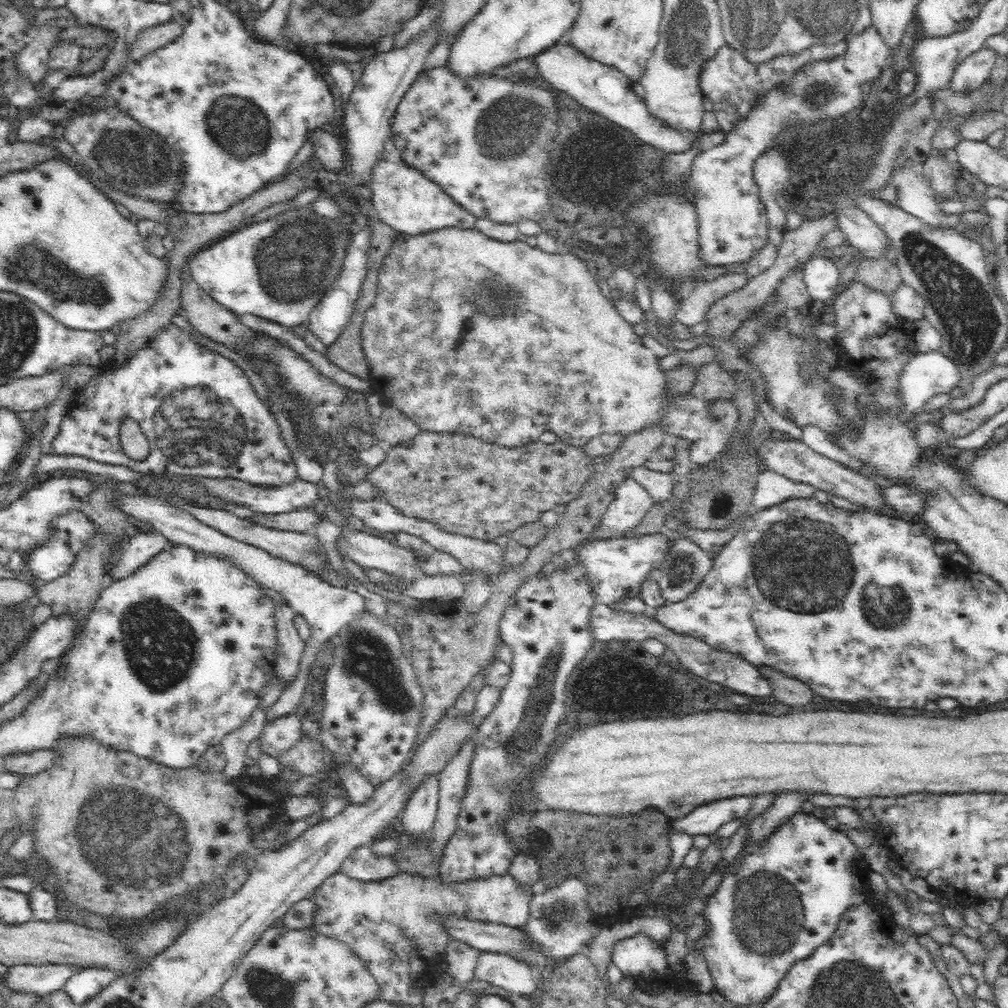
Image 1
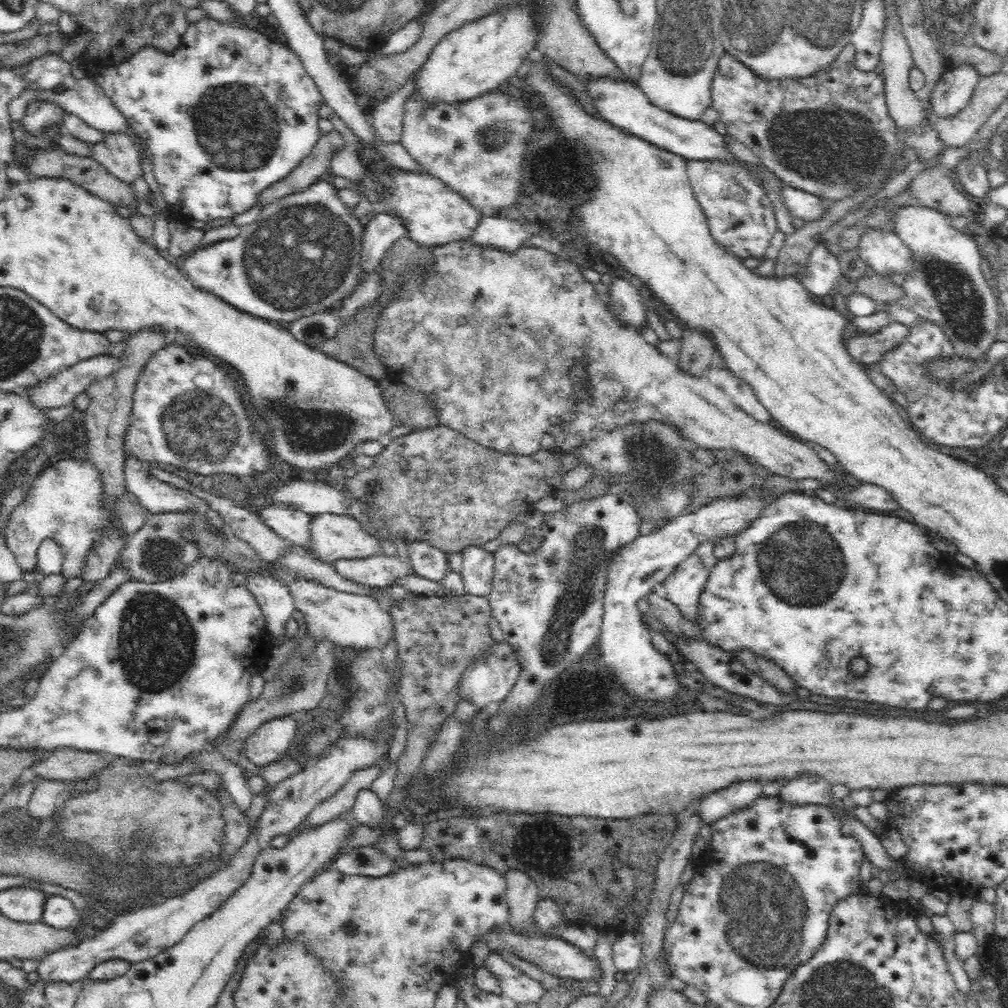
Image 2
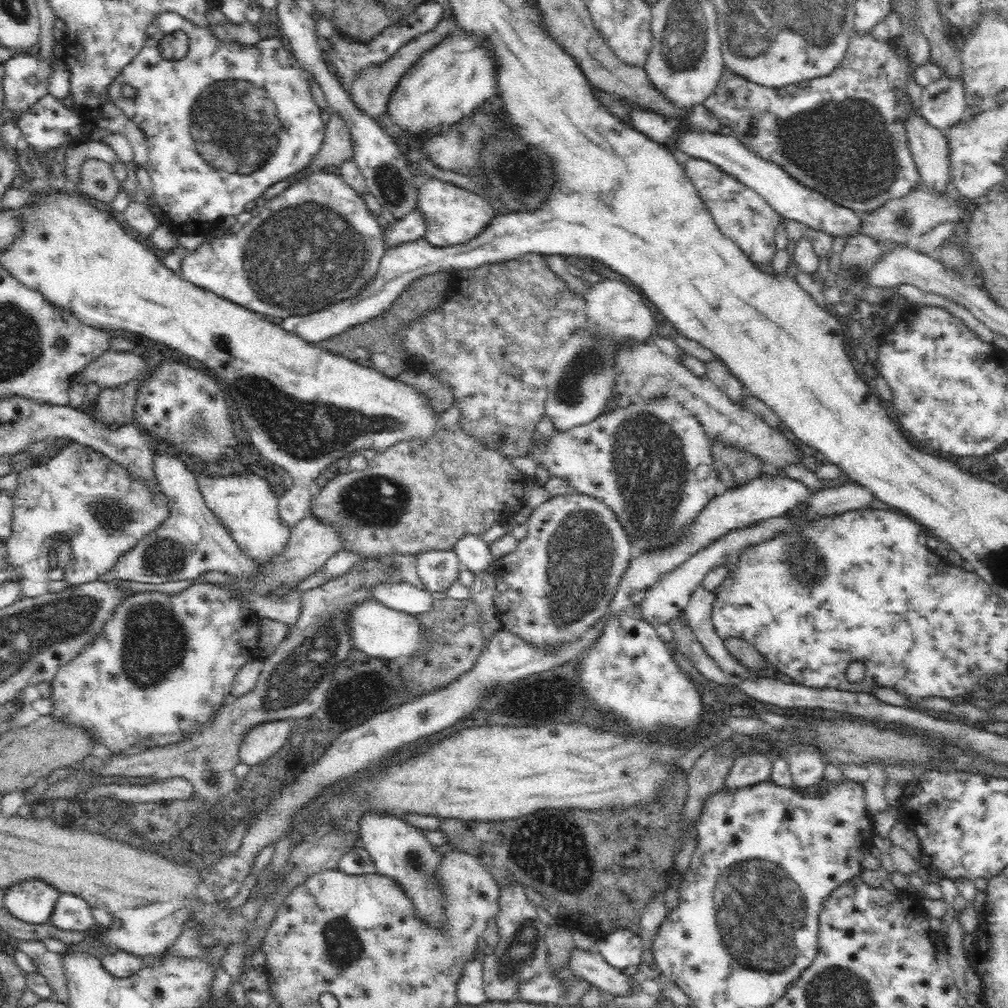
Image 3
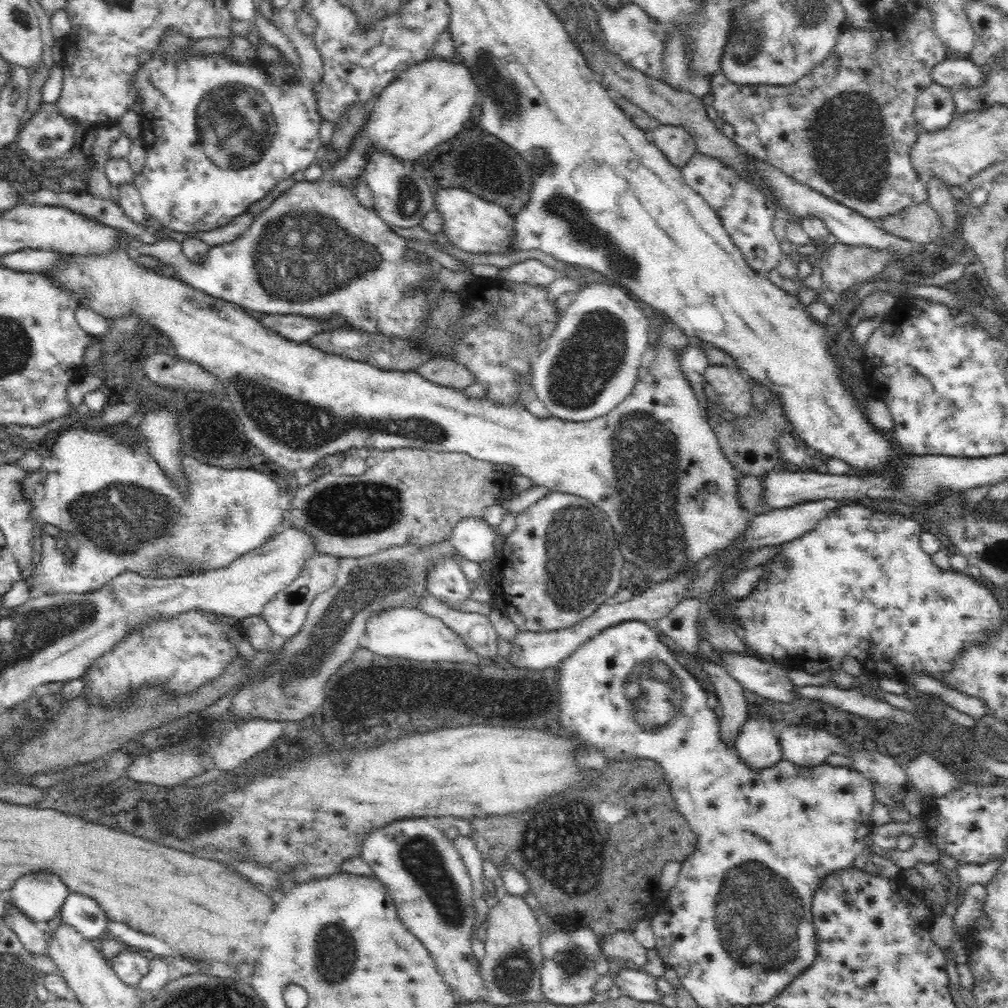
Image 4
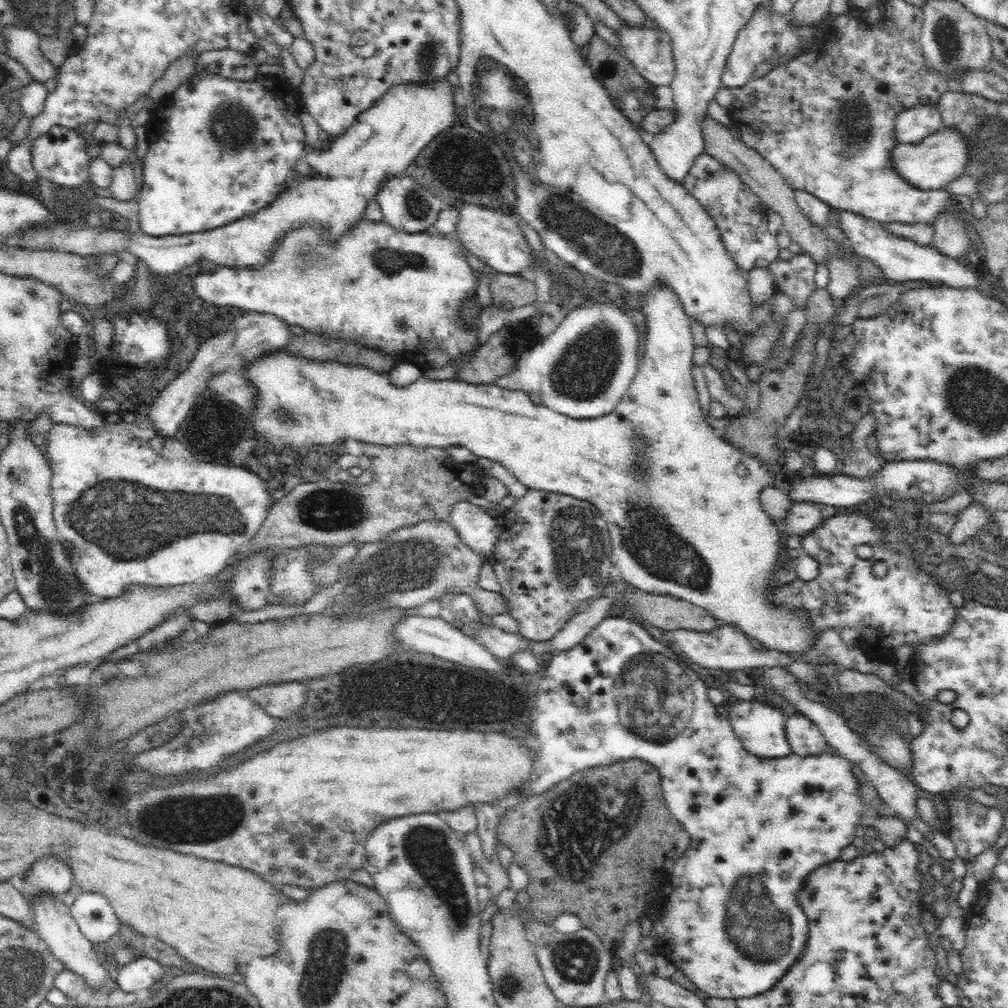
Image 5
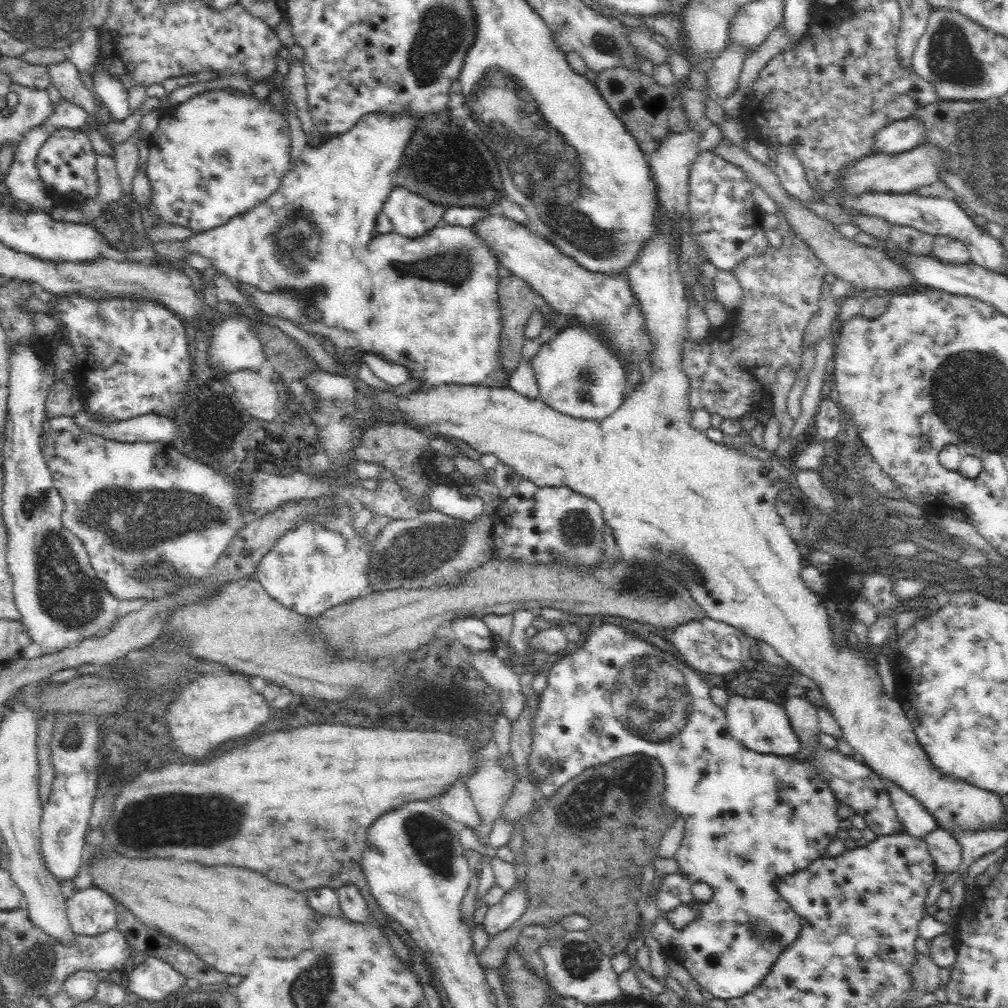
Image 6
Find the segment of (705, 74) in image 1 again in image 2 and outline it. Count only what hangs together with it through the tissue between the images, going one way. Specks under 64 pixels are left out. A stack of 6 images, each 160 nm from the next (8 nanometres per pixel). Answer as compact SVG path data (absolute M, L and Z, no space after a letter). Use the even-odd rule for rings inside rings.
M852 43L846 44L841 52L826 67L818 68L812 75L800 77L768 77L768 75L760 75L752 69L744 65L733 55L725 53L717 63L716 71L710 80L710 102L718 111L718 118L726 127L726 135L739 141L743 145L749 147L754 154L757 154L764 164L773 170L778 178L784 182L785 186L794 190L802 190L804 192L824 196L831 201L838 200L846 194L852 194L860 184L876 184L892 166L892 158L894 158L894 148L897 145L896 132L897 127L887 109L885 101L885 90L883 78L875 72L859 72L851 70L851 63L854 59L855 48Z

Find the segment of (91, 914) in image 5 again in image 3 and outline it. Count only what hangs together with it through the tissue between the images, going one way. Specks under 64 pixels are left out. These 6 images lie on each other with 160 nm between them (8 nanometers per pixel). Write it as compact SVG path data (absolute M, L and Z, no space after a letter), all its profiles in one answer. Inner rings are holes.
M59 893L48 922L62 930L86 930L95 922L89 904L72 893Z

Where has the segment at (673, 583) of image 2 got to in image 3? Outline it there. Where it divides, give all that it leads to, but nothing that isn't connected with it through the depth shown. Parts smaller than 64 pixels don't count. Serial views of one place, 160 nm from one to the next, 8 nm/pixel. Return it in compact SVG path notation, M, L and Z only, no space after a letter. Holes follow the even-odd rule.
M702 582L694 586L690 594L686 609L682 612L682 617L686 620L692 634L710 658L723 670L729 670L734 674L747 674L746 667L736 663L728 653L726 642L722 641L712 624L712 608L714 593L708 590Z

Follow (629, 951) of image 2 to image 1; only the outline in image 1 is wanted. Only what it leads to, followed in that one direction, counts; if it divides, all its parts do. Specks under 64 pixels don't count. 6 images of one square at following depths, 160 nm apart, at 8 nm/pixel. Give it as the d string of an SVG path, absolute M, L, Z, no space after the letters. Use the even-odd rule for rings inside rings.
M637 934L636 936L619 940L615 944L611 962L618 967L624 977L632 976L635 979L638 990L645 991L652 997L666 994L666 992L674 992L676 994L680 990L688 990L688 986L692 987L690 991L694 991L694 985L688 980L687 966L683 964L680 972L672 970L672 966L670 966L670 962L666 958L668 956L666 955L663 941L653 939L645 934Z

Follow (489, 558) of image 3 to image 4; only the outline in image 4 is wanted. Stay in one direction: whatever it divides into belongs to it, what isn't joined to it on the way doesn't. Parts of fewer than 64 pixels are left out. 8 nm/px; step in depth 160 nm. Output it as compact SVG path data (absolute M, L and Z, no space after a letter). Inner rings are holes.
M483 519L461 520L448 541L459 558L482 562L495 555L493 543L496 532Z

